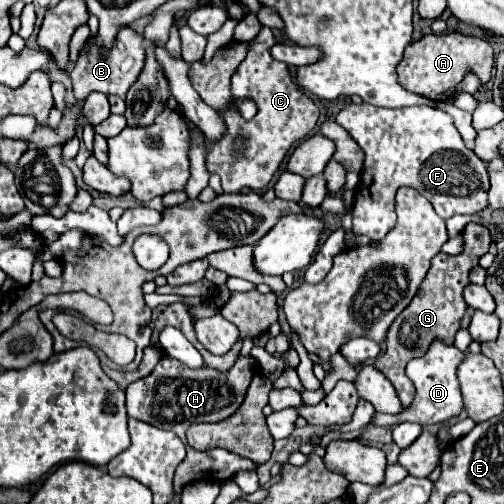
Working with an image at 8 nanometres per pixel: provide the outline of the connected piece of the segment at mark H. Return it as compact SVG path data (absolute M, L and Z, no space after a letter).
M165 356L149 376L129 384L129 388L125 390L127 414L151 426L171 430L181 440L185 440L185 432L191 424L219 422L231 416L245 400L245 392L255 374L257 374L257 368L249 364L249 356L239 356L227 372L215 370L211 366L187 368L179 360Z

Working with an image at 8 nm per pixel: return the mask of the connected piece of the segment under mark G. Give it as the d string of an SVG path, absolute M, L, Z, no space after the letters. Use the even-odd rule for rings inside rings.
M467 224L465 226L465 252L461 252L461 256L437 254L431 260L431 268L429 268L417 296L389 326L387 338L385 338L385 350L373 362L373 366L391 380L403 408L407 408L415 398L415 386L405 376L407 362L423 356L435 340L453 344L453 338L455 338L457 330L461 328L461 318L465 316L465 310L467 310L467 304L463 300L463 290L465 290L465 286L469 286L469 272L479 264L479 258L483 254L487 254L489 244L491 244L491 234L485 226ZM445 288L453 290L453 300L445 298Z

